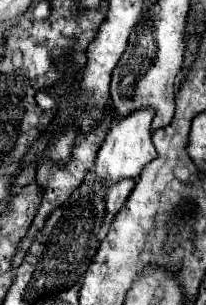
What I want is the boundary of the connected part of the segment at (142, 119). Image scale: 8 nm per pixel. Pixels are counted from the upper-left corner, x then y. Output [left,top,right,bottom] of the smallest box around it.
[95,109,155,187]

